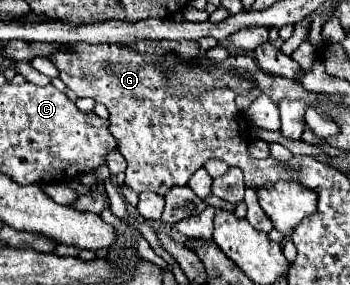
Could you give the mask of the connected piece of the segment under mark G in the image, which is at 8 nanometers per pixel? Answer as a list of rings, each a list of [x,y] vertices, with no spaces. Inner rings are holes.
[[[139,40],[133,44],[71,44],[73,54],[57,52],[53,64],[59,68],[59,78],[79,98],[93,98],[109,110],[109,132],[117,140],[117,150],[127,160],[125,186],[141,194],[141,190],[153,190],[167,194],[173,186],[185,186],[189,178],[207,160],[219,158],[229,166],[237,166],[245,174],[245,184],[259,190],[265,184],[279,180],[299,182],[297,172],[275,160],[255,160],[247,146],[247,118],[235,106],[235,94],[229,88],[213,90],[201,96],[169,96],[165,74],[155,68],[155,58],[173,50],[181,60],[195,60],[207,56],[221,62],[229,56],[225,46],[215,46],[201,52],[197,42],[171,42],[171,40]]]

